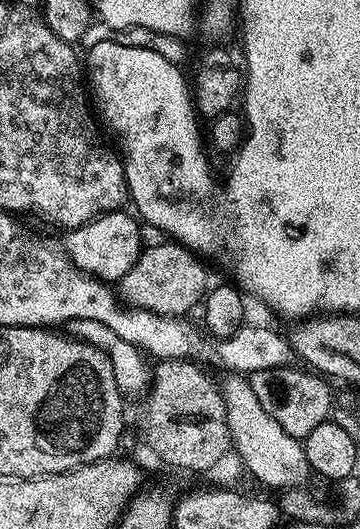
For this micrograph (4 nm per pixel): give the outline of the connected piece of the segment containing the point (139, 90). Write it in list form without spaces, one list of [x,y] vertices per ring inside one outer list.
[[[97,42],[97,46],[86,49],[85,52],[89,92],[97,105],[98,115],[101,120],[103,115],[102,123],[107,123],[119,135],[118,147],[121,149],[123,169],[127,175],[129,200],[132,205],[135,203],[134,211],[144,221],[147,219],[146,223],[150,227],[160,228],[172,241],[190,248],[196,254],[204,254],[214,246],[215,235],[219,232],[219,220],[211,213],[215,208],[211,201],[215,184],[211,181],[211,170],[199,142],[193,96],[189,91],[188,81],[187,84],[183,81],[179,71],[180,65],[165,62],[161,54],[148,48],[117,46],[117,42]]]

